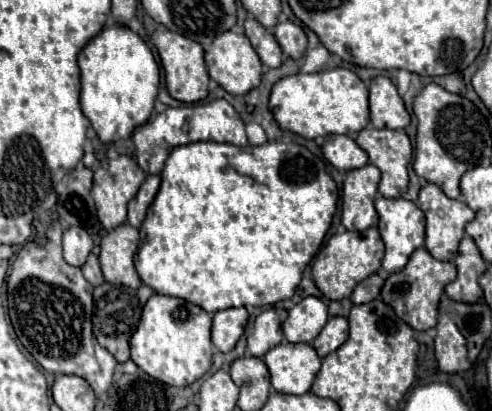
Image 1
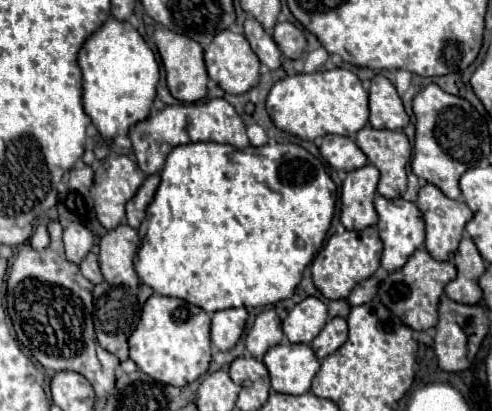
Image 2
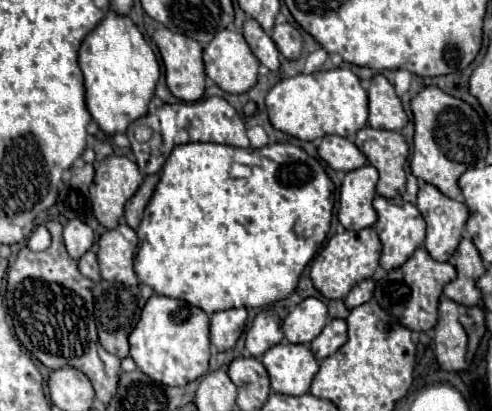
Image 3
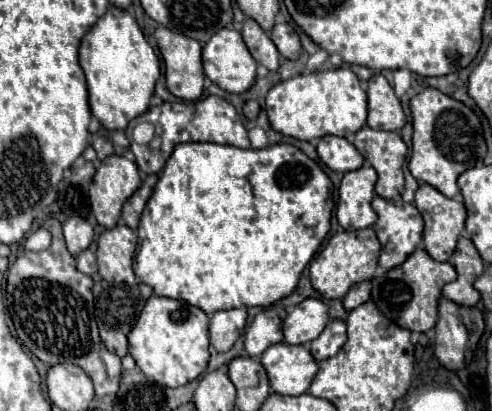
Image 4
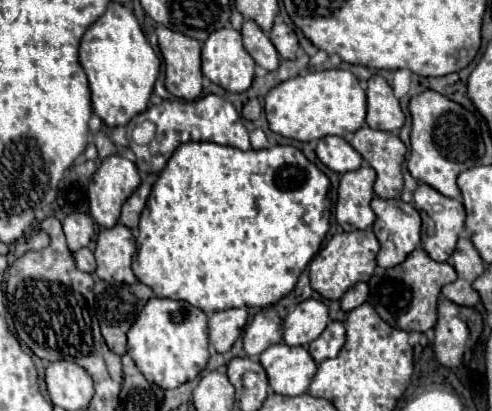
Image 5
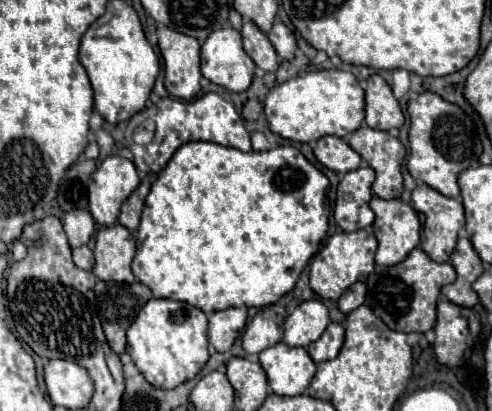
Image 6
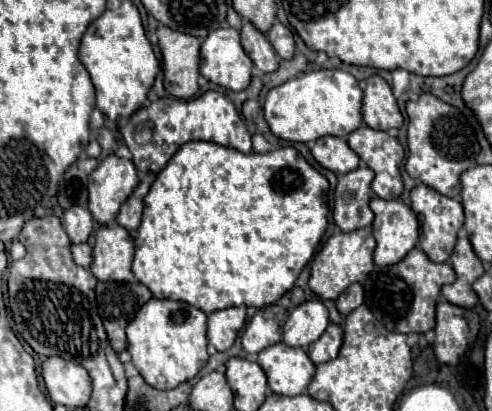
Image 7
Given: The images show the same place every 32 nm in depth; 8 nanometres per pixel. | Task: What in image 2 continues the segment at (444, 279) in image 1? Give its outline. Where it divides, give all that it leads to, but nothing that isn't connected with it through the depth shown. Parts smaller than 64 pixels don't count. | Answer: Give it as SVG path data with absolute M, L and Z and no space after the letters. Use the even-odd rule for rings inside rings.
M418 248L402 270L388 274L386 280L382 280L378 298L380 302L390 308L404 324L408 324L412 330L428 330L436 326L438 322L438 302L444 292L444 286L456 278L456 268L452 262L438 262L434 260L426 248Z

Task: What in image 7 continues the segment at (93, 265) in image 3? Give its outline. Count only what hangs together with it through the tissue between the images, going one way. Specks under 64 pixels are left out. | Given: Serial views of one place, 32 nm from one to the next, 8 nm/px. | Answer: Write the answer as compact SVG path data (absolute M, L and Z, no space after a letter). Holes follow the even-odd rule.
M76 244L72 246L72 256L74 256L74 262L82 268L90 268L92 264L92 248L88 244Z

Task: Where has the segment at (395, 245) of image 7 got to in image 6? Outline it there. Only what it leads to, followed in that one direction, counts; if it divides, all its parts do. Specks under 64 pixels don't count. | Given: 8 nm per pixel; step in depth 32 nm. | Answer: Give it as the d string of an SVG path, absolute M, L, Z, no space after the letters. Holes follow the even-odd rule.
M374 196L370 208L376 214L374 236L378 240L376 264L394 266L402 262L420 242L418 212L402 200L384 200Z

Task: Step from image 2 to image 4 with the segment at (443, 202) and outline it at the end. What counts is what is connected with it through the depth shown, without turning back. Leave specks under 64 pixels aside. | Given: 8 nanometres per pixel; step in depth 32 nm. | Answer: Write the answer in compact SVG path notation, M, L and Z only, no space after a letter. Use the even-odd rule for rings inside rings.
M422 184L416 192L416 208L424 216L424 248L440 262L446 262L464 230L466 206L458 200L446 198L434 186Z

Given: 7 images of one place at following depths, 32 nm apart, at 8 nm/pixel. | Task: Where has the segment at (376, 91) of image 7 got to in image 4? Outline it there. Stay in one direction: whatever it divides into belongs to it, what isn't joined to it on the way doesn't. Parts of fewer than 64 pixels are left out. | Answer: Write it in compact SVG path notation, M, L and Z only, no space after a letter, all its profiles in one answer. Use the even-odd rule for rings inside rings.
M382 74L368 82L368 126L376 130L402 130L406 124L400 100Z

